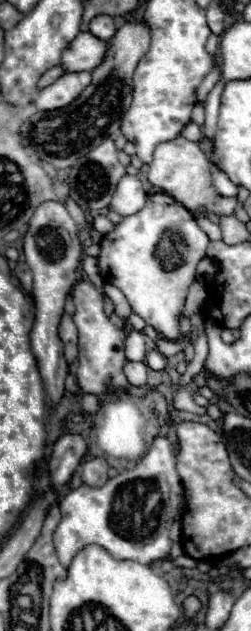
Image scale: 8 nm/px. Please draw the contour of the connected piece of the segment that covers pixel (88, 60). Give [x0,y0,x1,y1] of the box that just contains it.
[60,32,106,72]

